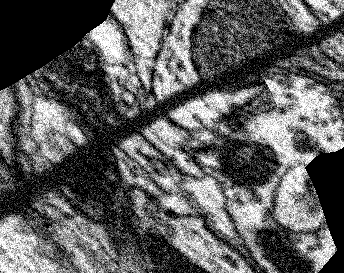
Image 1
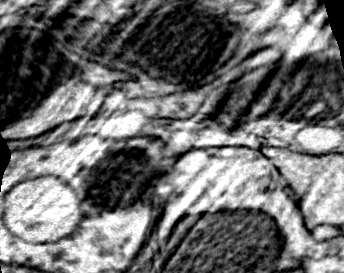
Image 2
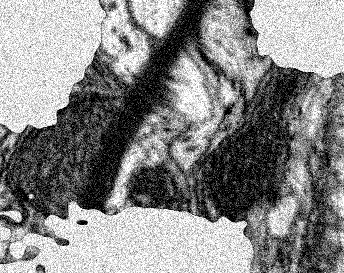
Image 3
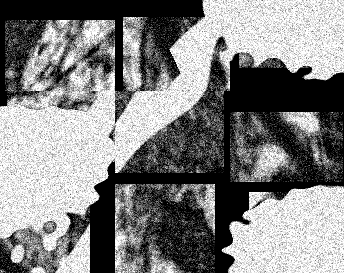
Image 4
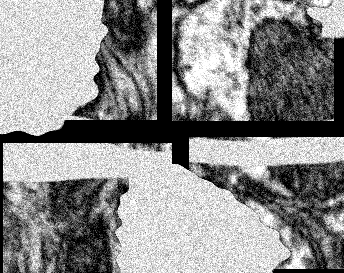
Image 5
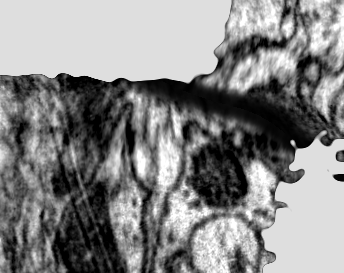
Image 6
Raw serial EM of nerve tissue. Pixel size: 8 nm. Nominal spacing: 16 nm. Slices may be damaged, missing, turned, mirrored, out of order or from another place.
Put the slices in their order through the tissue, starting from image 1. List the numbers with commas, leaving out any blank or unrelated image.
1, 5, 6, 2, 4, 3

